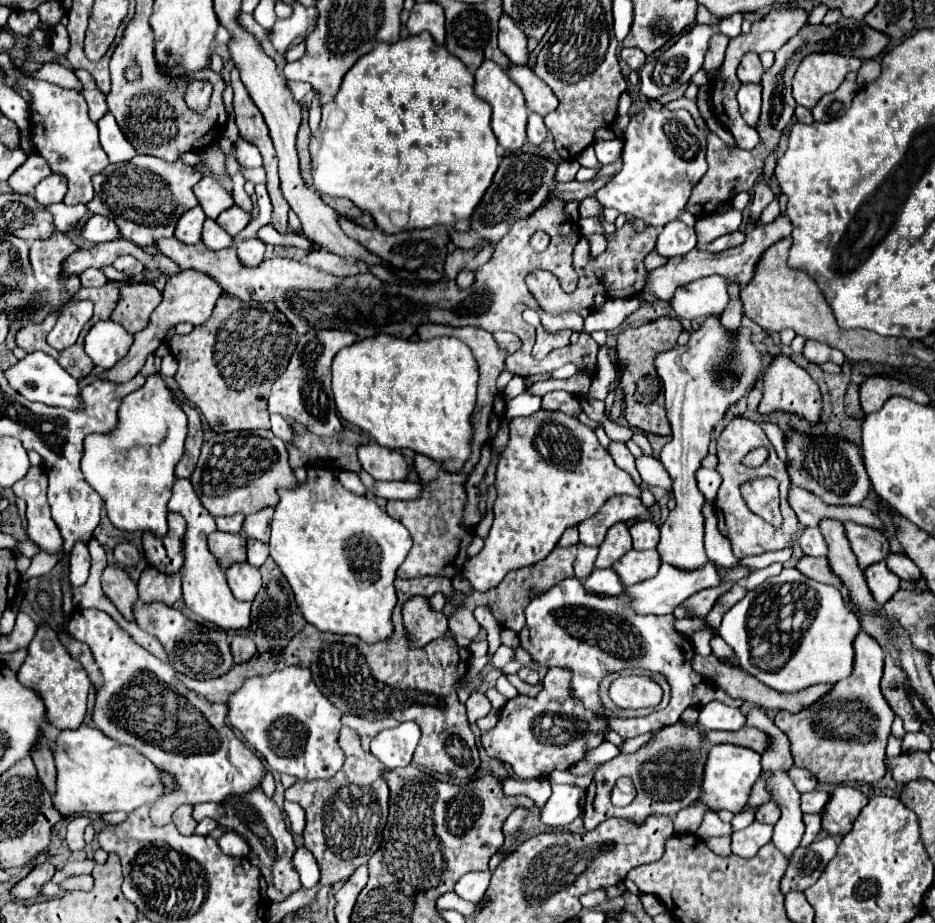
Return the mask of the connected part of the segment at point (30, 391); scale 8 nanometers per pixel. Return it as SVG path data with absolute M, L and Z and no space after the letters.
M43 351L29 353L25 359L21 359L17 365L5 371L5 377L9 379L11 387L21 391L29 401L41 401L51 407L65 407L69 411L79 411L85 407L81 399L81 385L77 379L73 379L51 355L45 355Z

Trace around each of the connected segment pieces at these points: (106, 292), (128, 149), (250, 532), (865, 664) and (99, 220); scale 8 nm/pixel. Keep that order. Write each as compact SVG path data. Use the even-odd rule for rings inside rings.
M107 281L101 287L95 287L95 289L93 287L81 287L79 293L75 295L75 301L85 301L85 299L93 301L93 305L95 305L95 315L93 315L93 319L89 323L93 325L97 321L105 321L105 319L111 317L115 305L117 305L119 287L115 283L111 283L111 281Z
M111 113L99 121L99 141L111 163L123 163L137 155L137 149L119 131L119 125Z
M265 507L253 515L245 517L243 531L247 537L253 537L261 543L269 543L269 521L273 517L273 507Z
M861 631L853 647L853 673L833 685L829 695L825 695L827 701L821 701L821 707L815 707L813 703L799 713L779 711L775 715L775 725L791 739L795 765L813 771L821 783L877 783L887 773L885 749L895 713L881 693L885 651L865 631ZM851 699L859 699L863 703L863 715L851 715L845 711L845 703Z
M91 215L85 225L81 227L81 237L93 245L99 245L103 241L113 241L119 237L117 225L113 219L103 217L103 215Z

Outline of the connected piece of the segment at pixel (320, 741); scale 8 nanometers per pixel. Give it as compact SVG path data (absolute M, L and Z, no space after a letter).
M287 667L267 677L251 677L231 695L227 707L231 725L265 757L271 769L313 781L333 777L343 767L345 755L337 743L341 711L321 695L309 669Z

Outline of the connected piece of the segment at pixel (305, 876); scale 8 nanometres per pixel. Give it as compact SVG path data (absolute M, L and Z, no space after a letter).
M299 847L295 851L295 861L293 865L299 869L299 875L301 875L301 883L305 889L311 889L315 883L319 883L319 867L317 867L317 861L315 857L311 855L311 851L307 851L305 847Z

